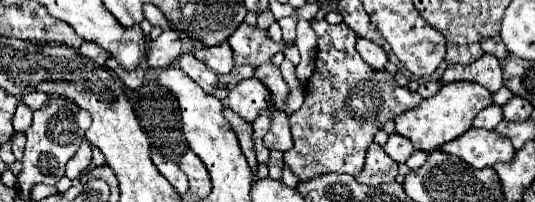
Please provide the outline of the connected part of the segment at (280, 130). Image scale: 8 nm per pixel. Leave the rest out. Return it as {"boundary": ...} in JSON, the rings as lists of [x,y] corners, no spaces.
{"boundary":[[[272,113],[272,125],[264,137],[264,145],[268,149],[278,149],[278,151],[292,149],[292,135],[286,113]]]}

